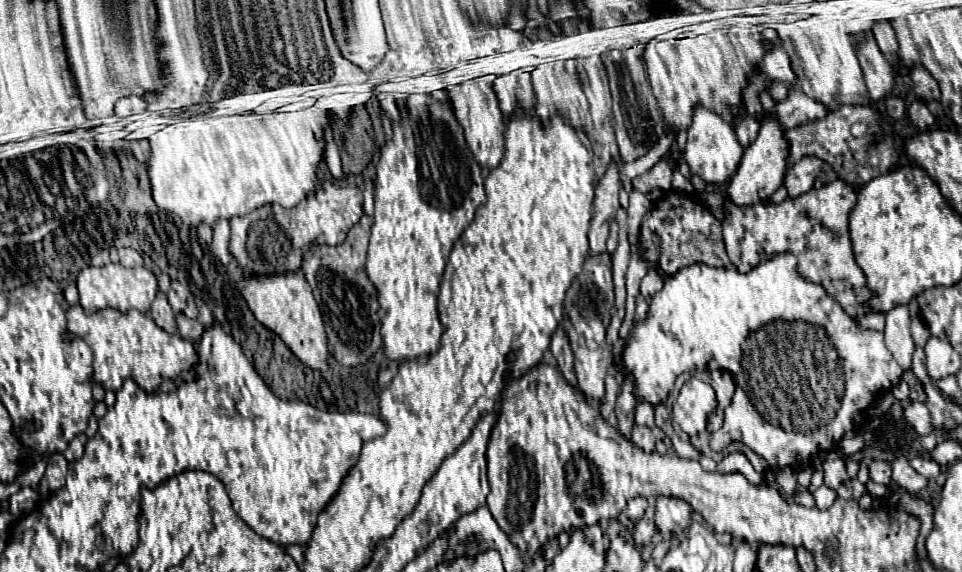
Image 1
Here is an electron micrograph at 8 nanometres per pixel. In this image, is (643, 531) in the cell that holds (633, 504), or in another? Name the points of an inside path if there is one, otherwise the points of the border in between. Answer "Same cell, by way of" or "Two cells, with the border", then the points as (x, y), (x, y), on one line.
Two cells, with the border (636, 521), (640, 520), (643, 517), (643, 514), (646, 512), (646, 509), (649, 507), (649, 504), (651, 502)

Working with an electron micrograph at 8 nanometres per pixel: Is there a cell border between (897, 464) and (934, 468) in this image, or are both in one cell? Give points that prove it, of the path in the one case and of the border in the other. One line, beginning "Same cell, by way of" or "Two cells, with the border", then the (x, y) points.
Two cells, with the border (909, 461), (910, 465), (920, 475), (922, 475), (922, 477), (925, 477), (927, 480), (931, 482)

